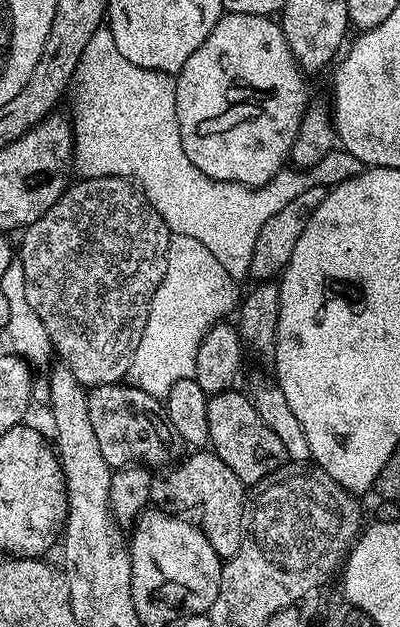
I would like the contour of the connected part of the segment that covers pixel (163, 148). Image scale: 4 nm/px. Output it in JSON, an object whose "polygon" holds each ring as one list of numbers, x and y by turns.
{"polygon":[[101,28,97,32,93,32,93,40,89,40,89,44,85,44,85,52,81,52,81,60,79,67,75,69,73,79,73,94,75,90,75,107,69,110,71,120,71,129,75,136,75,149,73,151,73,170,79,178,126,178,136,183,143,195,149,200,149,204,153,204,153,208,161,216,161,220,165,220,165,224,170,228,172,234,180,234,181,236,189,236,192,240,197,240,201,244,205,244,205,248,209,248,209,252,213,252,213,256,217,256,217,260,221,263,221,268,225,268,225,272,229,272,229,276,233,276,236,280,243,280,248,277,248,270,253,260,254,245,257,242,257,236,260,235,261,228,264,227,267,220,272,219,281,208,287,207,301,192,305,192,310,186,316,185,324,188,330,188,341,184,346,178,361,175,367,169,361,160,357,160,357,156,353,156,348,150,336,148,329,152,329,156,325,156,325,160,321,160,321,164,317,164,309,173,294,168,284,168,275,173,274,176,265,183,264,186,242,186,241,184,233,184,232,182,218,182,209,176,205,176,205,172,201,172,201,168,197,168,197,164,193,164,193,160,189,160,189,156,185,156,185,148,181,148,181,132,177,124,177,92,175,91,175,78,165,72,157,72,149,68,137,68,137,64,129,64,129,60,125,60,125,56,121,56,121,52,117,52,117,44,113,44,113,36,110,29]]}

